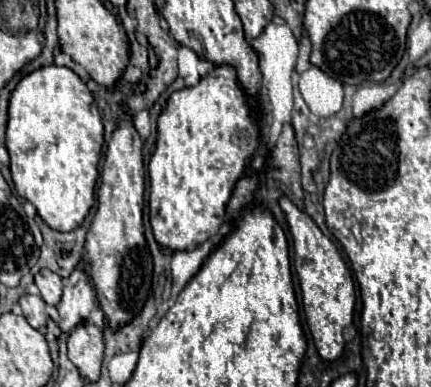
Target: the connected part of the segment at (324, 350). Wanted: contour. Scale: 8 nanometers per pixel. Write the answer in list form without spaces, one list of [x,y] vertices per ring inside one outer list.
[[[286,196],[278,198],[280,208],[286,214],[294,248],[294,264],[300,276],[302,288],[302,304],[306,322],[314,336],[314,344],[318,354],[324,360],[336,360],[344,348],[344,330],[352,324],[352,310],[354,310],[354,282],[350,270],[346,268],[338,248],[322,234],[316,222],[304,214],[296,204],[292,204]]]

